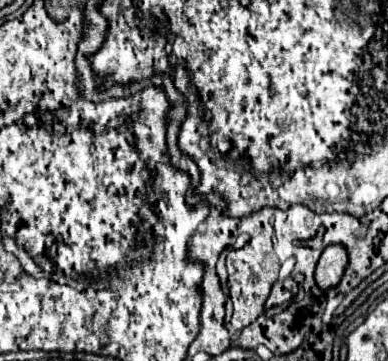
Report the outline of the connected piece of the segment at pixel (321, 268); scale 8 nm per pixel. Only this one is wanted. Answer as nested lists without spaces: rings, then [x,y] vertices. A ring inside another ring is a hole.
[[[329,245],[319,263],[317,263],[317,269],[315,269],[315,281],[321,289],[331,289],[335,287],[343,273],[345,273],[345,267],[347,267],[347,249],[343,245]]]

